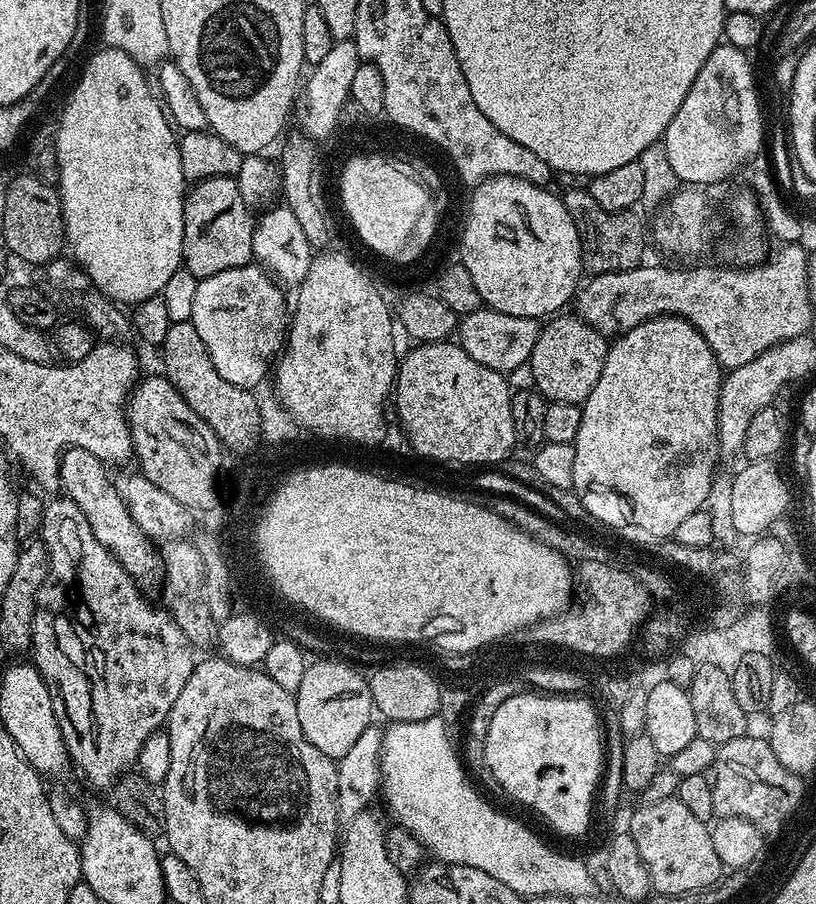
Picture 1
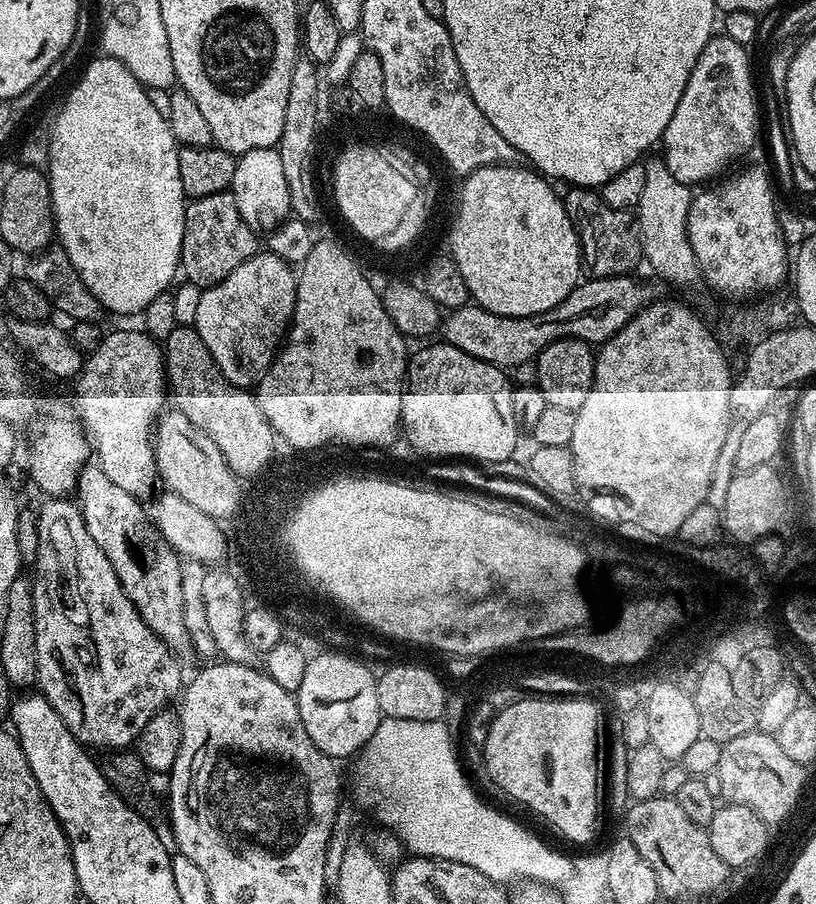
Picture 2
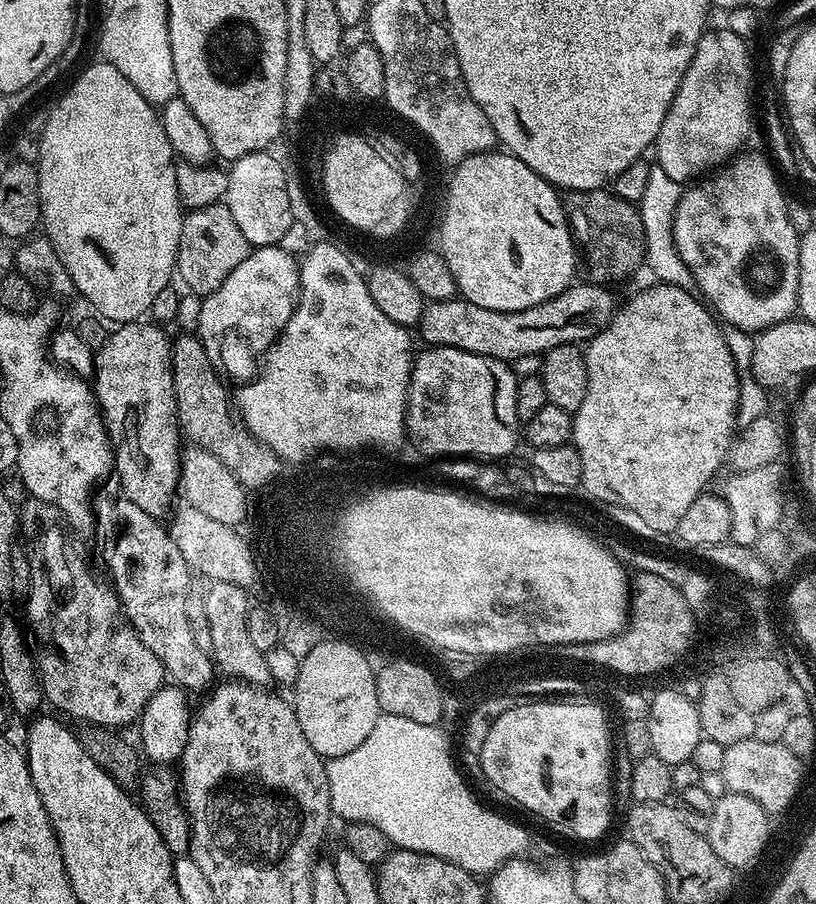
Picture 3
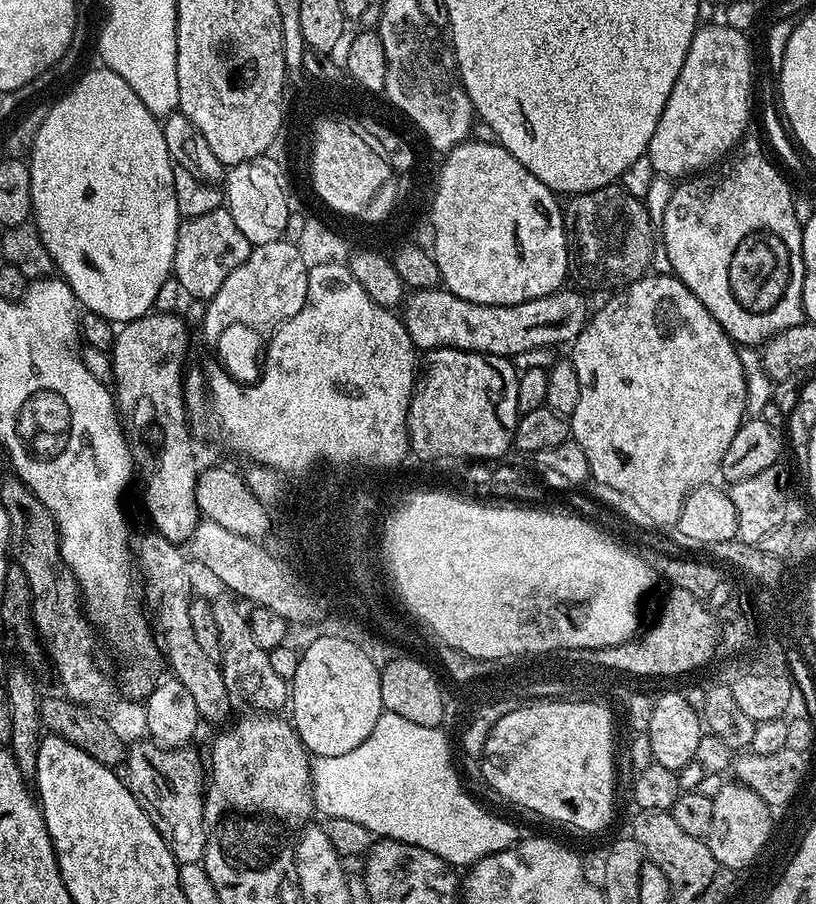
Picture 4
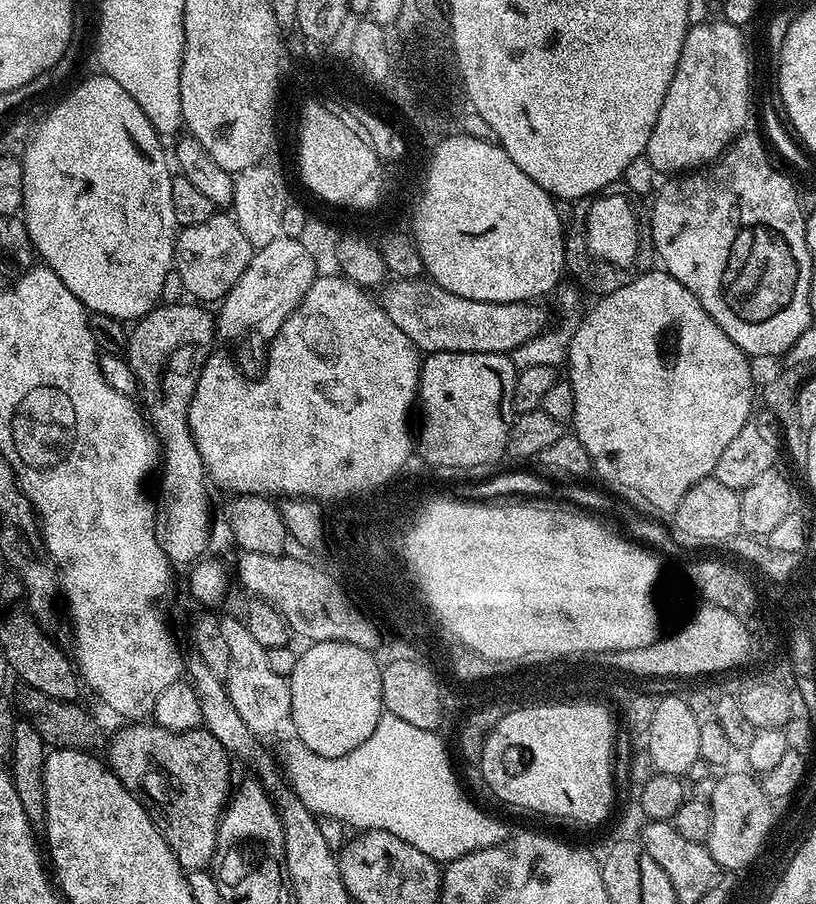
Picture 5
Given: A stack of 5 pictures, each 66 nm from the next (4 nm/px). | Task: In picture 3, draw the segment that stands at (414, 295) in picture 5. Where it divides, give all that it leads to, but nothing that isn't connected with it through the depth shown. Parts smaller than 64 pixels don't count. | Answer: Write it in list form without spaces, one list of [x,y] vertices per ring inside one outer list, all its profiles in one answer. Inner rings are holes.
[[[573,282],[552,300],[517,312],[486,310],[486,306],[474,306],[474,302],[463,298],[437,300],[425,307],[418,331],[424,335],[425,345],[457,348],[511,362],[523,356],[540,356],[554,346],[580,344],[595,338],[618,311],[612,291],[603,284]]]

